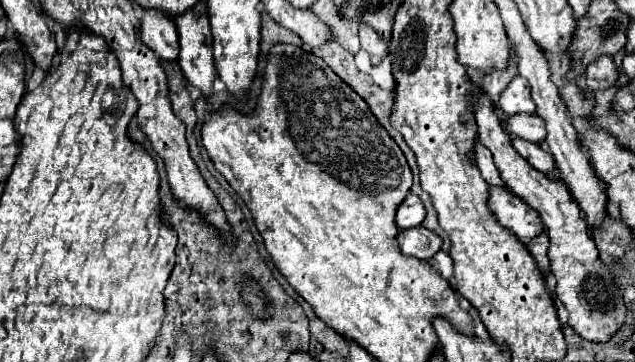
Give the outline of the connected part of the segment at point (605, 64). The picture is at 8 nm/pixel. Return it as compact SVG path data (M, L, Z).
M599 57L599 61L593 61L587 67L585 83L589 91L603 91L617 83L619 69L611 57Z

